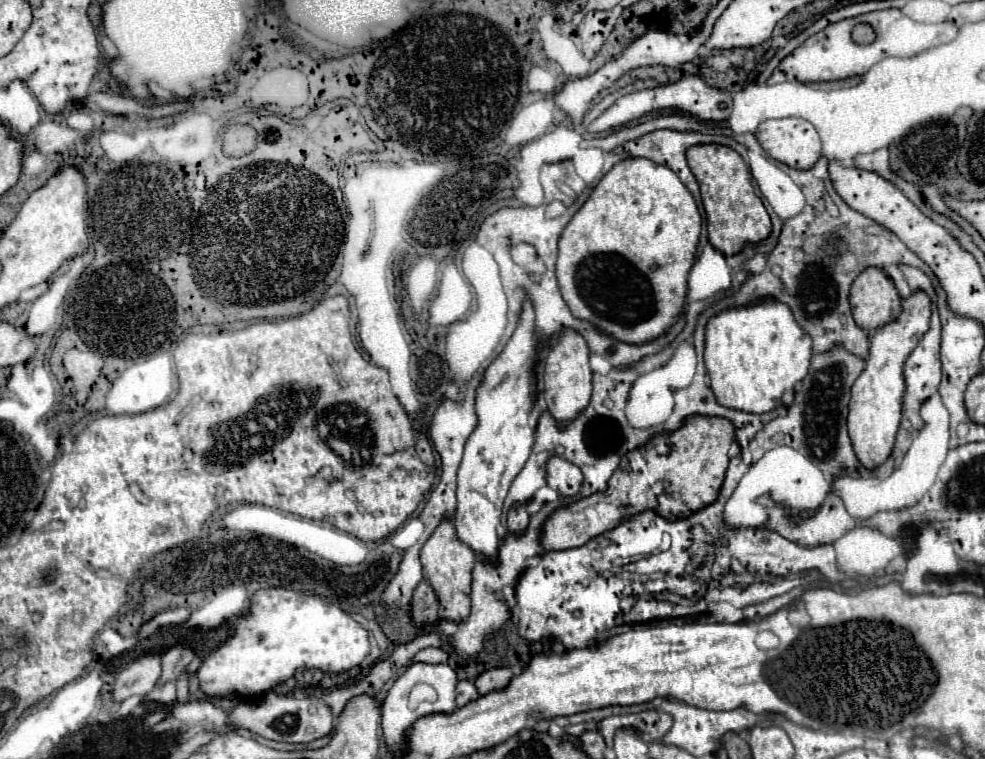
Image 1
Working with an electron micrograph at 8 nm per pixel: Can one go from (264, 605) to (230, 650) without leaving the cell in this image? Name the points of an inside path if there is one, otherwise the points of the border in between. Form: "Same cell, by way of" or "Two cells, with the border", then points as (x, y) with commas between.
Same cell, by way of (248, 635)

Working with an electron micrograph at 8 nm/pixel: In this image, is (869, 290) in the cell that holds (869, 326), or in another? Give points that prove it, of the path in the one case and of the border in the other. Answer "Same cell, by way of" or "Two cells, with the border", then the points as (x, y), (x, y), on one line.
Same cell, by way of (861, 306)

